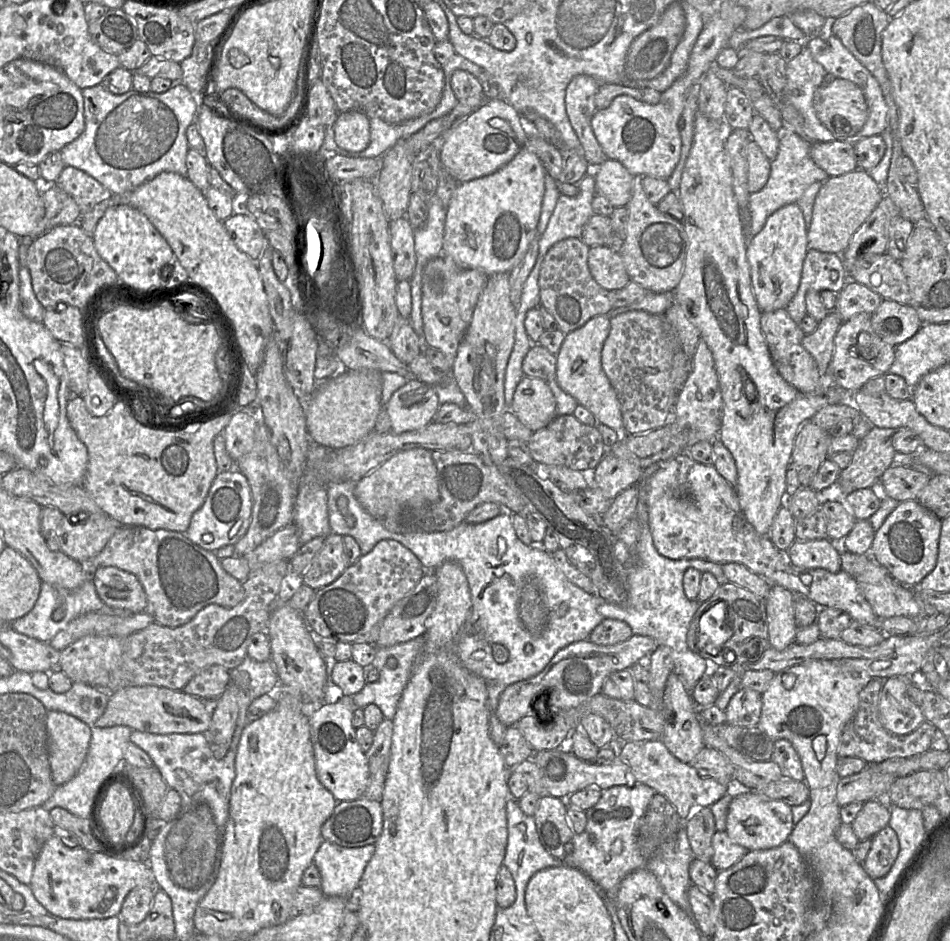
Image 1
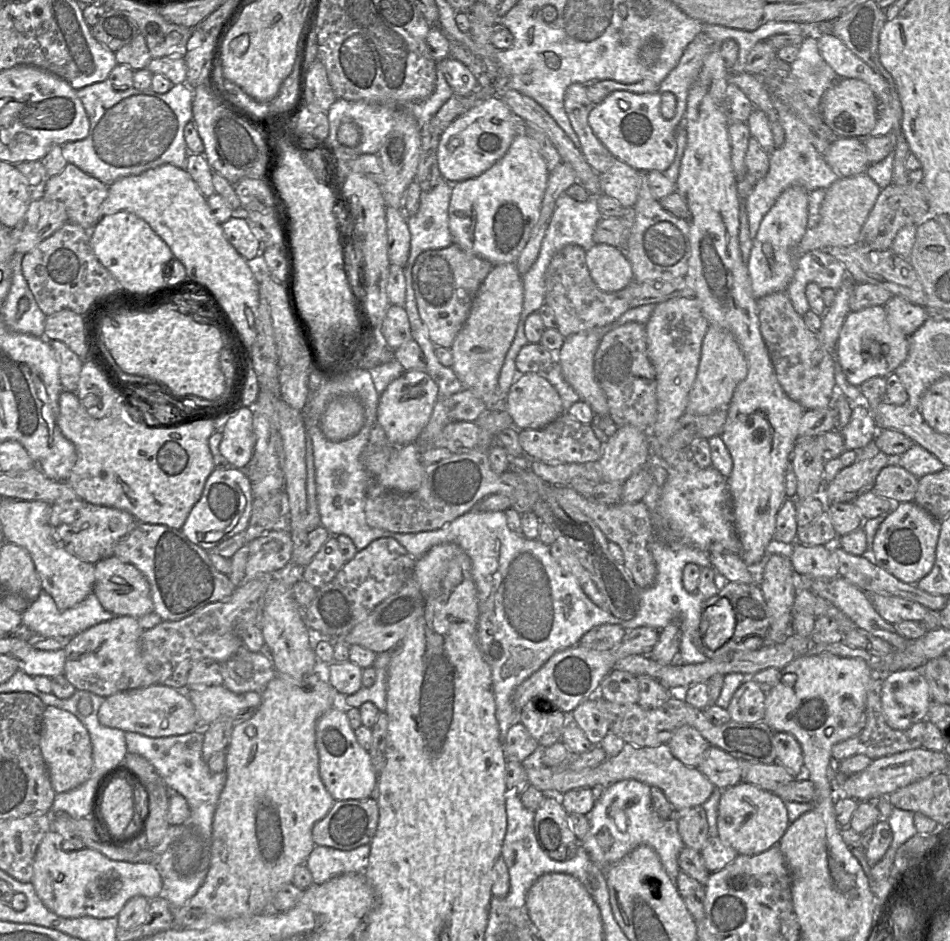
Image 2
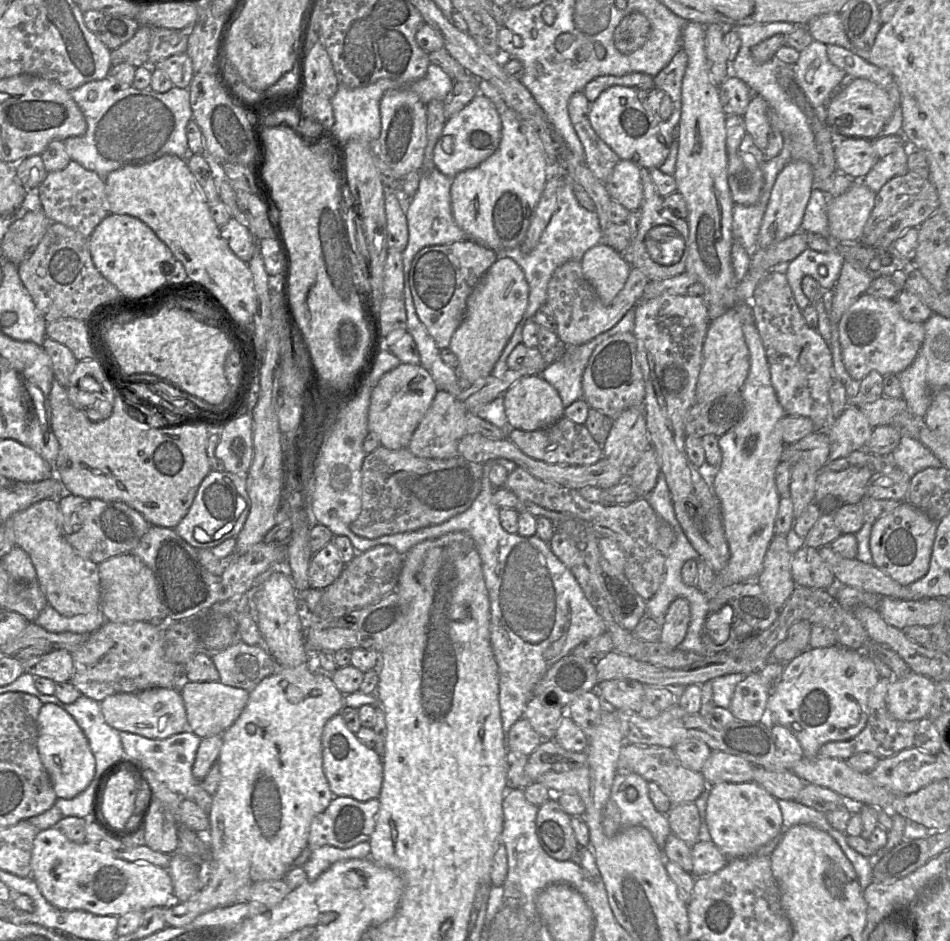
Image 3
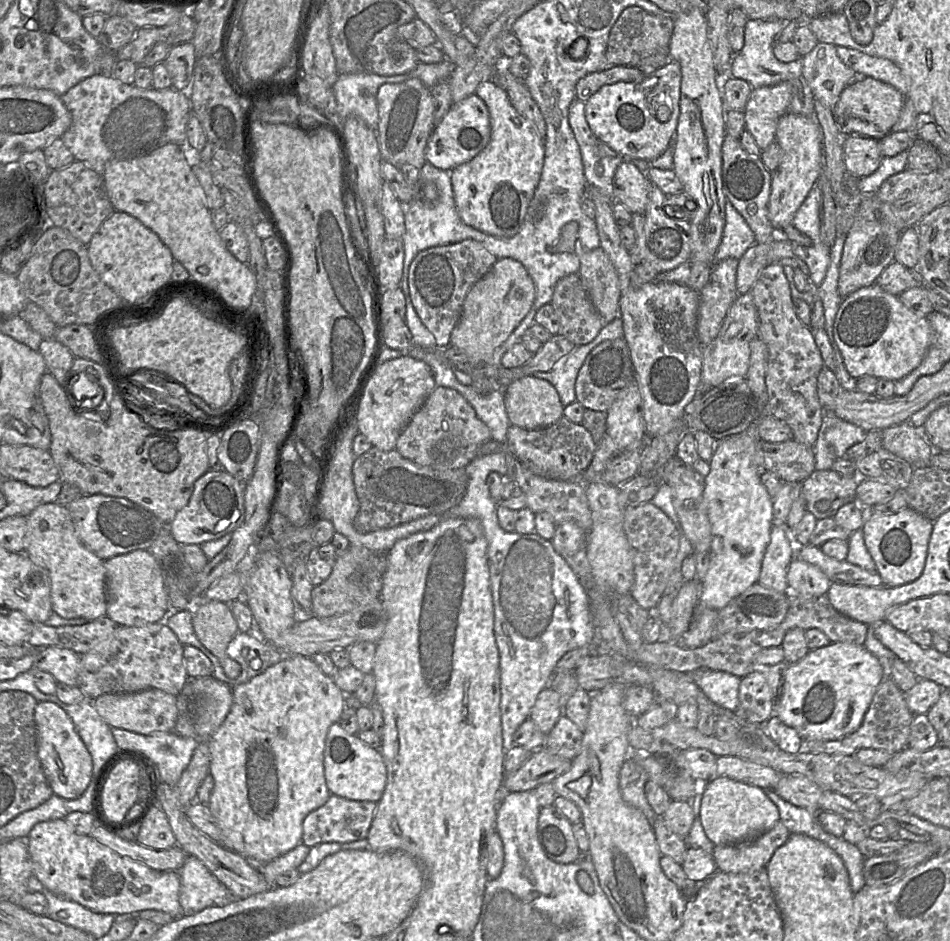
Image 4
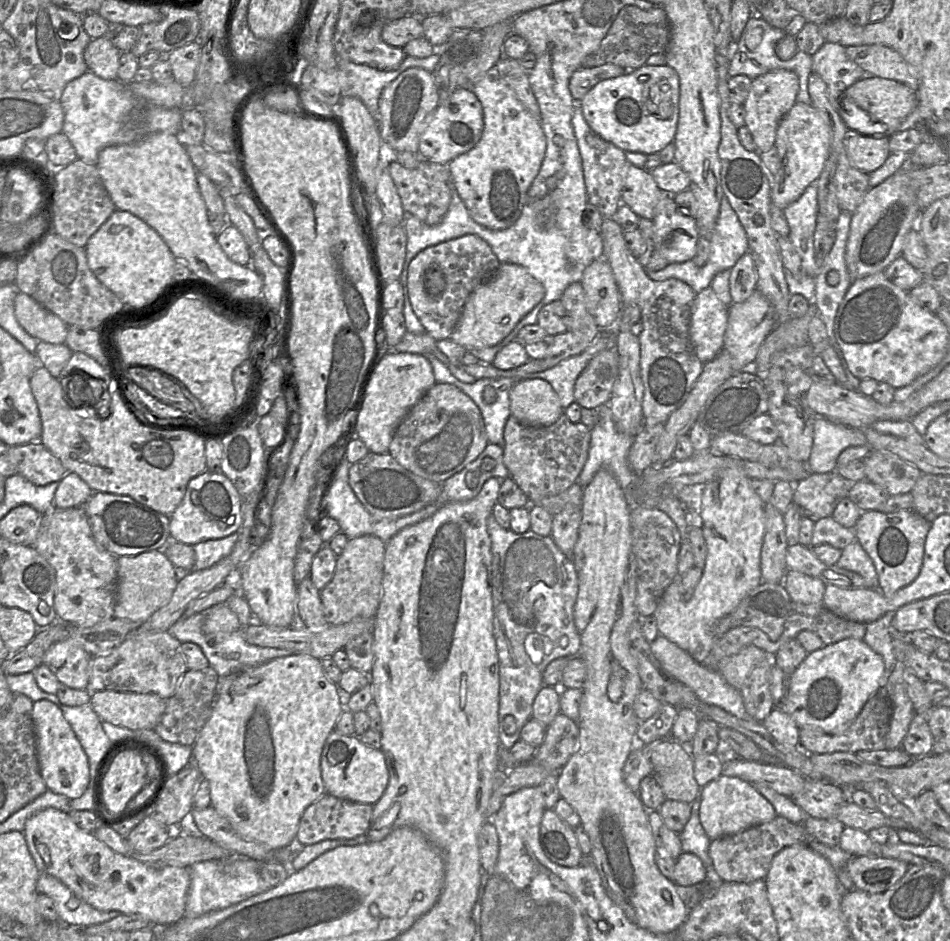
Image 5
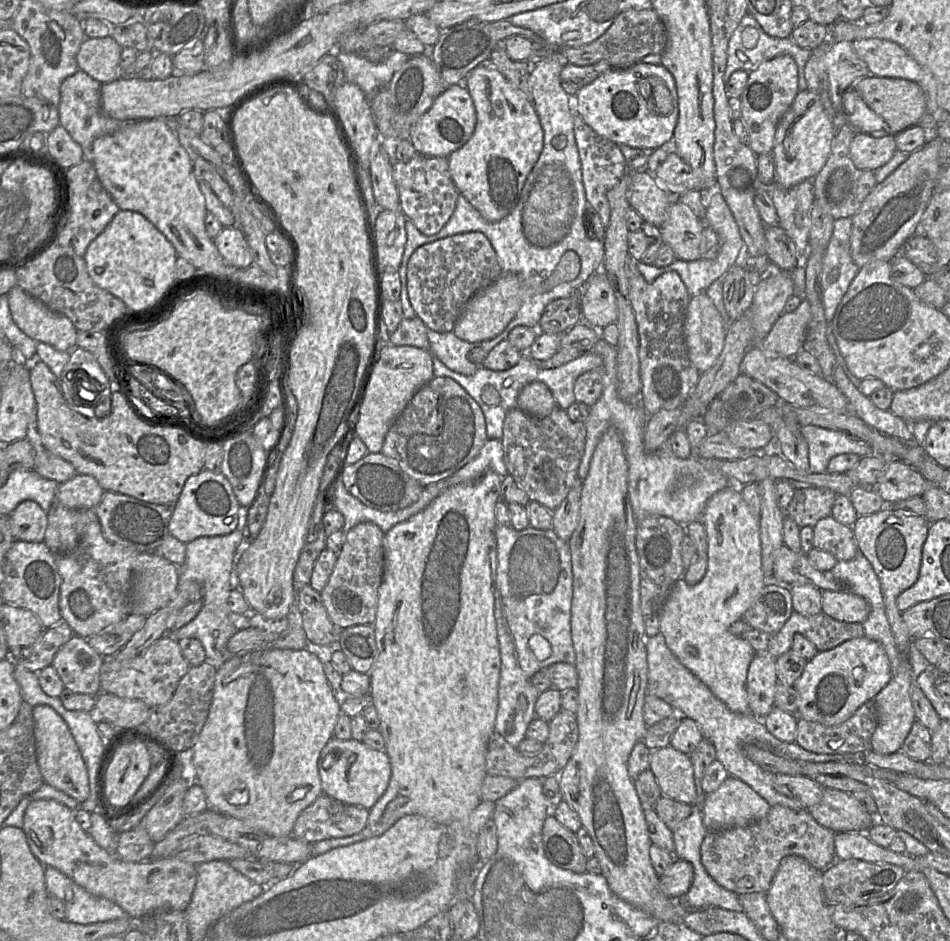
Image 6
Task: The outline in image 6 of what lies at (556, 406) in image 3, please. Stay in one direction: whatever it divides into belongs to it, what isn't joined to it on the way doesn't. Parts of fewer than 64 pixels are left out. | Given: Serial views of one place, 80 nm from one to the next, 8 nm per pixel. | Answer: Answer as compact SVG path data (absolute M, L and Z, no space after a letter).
M539 381L523 387L517 398L517 407L537 418L550 415L556 406L551 390Z

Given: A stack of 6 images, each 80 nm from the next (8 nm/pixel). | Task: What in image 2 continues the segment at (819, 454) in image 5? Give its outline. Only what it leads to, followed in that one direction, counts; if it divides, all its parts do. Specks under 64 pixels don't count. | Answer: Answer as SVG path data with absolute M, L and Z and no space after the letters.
M862 402L852 408L848 424L840 431L846 450L858 450L871 442L878 432L867 404Z

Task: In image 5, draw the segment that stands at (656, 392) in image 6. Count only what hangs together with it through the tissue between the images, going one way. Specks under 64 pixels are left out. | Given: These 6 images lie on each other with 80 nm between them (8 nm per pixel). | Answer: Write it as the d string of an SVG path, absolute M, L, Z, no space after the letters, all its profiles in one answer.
M613 218L603 219L600 229L603 257L610 264L619 289L621 316L627 318L640 343L644 424L665 424L670 415L686 401L704 367L694 352L689 335L692 307L697 294L688 284L675 278L651 280L628 249L623 234L621 226Z

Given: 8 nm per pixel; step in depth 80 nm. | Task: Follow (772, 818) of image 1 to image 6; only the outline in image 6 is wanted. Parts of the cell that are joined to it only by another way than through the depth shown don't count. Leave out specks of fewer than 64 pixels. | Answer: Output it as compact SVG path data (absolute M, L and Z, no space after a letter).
M728 776L717 790L706 794L702 820L708 831L743 827L764 817L770 807L744 781Z

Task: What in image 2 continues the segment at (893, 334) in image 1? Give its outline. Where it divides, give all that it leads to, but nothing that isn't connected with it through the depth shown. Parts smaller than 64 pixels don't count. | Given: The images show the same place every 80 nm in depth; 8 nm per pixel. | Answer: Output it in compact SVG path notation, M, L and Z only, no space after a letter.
M892 296L883 306L888 323L906 336L911 336L929 318L924 307L900 296Z

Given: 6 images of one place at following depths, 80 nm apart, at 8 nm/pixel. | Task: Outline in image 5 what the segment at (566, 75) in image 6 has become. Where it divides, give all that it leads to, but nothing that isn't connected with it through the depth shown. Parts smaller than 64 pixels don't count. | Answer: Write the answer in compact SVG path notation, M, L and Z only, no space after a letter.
M615 64L581 67L571 75L569 79L569 90L573 99L581 101L600 81L621 76L625 72L626 69Z

